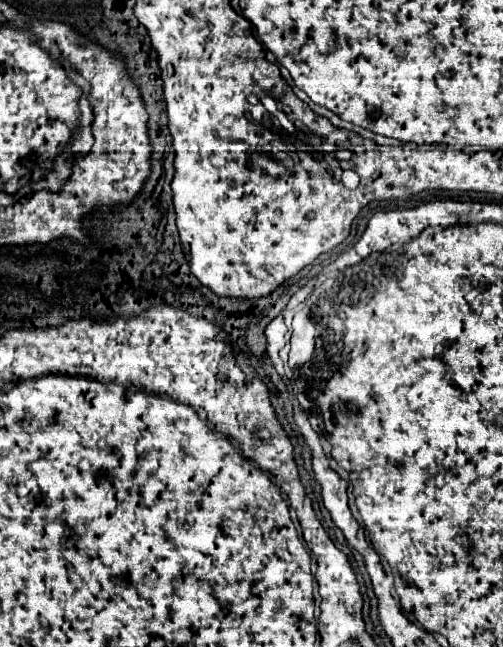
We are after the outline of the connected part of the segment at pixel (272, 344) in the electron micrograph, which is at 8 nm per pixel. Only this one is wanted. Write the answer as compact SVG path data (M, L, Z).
M276 316L268 326L266 326L266 338L268 338L268 354L270 358L280 364L280 356L278 352L284 348L284 336L286 336L288 328L284 324L284 316Z

